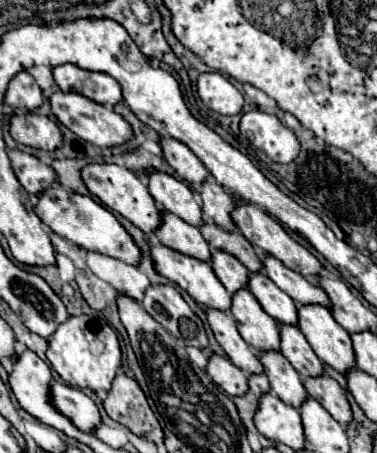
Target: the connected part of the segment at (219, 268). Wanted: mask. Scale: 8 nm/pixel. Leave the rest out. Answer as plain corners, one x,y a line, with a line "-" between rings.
213,251
211,267
229,293
237,293
239,289
245,289
249,285
249,271
245,269
245,265
225,251

